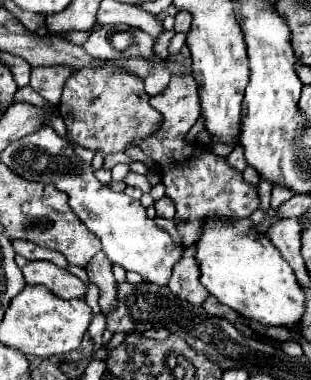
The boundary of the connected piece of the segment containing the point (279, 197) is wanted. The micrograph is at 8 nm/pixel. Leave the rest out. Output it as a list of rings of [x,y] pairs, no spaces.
[[[273,186],[271,190],[271,208],[279,208],[285,200],[289,200],[295,192],[291,192],[291,188],[279,188],[279,186]]]

